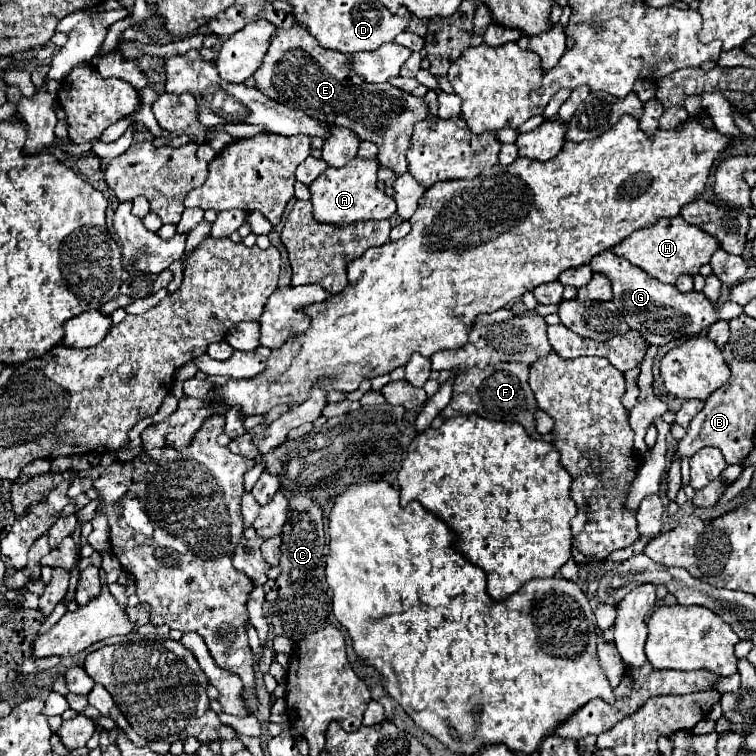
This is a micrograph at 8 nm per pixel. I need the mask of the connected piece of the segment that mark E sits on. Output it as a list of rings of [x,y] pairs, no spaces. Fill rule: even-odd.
[[[295,23],[289,29],[279,27],[273,33],[271,47],[255,71],[257,89],[267,97],[301,109],[309,117],[327,125],[339,125],[351,129],[359,139],[371,141],[379,147],[379,163],[403,175],[409,167],[407,151],[413,133],[413,125],[429,115],[429,107],[423,97],[413,97],[389,83],[369,85],[359,79],[347,65],[347,57],[333,49],[317,45],[317,39],[301,25]]]

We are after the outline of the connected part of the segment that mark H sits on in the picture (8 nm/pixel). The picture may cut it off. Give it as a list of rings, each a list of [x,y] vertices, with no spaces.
[[[683,217],[673,219],[657,219],[653,225],[643,227],[635,233],[631,233],[627,239],[623,239],[617,247],[613,247],[613,253],[619,257],[625,257],[633,265],[639,265],[649,275],[663,283],[675,283],[679,275],[695,275],[699,273],[699,267],[703,263],[709,263],[711,255],[719,249],[719,243],[709,233],[697,229],[695,225],[689,225]]]

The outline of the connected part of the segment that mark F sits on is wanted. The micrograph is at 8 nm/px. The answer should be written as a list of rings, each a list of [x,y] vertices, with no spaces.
[[[497,363],[497,365],[487,365],[485,369],[467,369],[461,371],[455,377],[453,383],[453,399],[451,403],[441,411],[445,419],[453,415],[471,415],[479,413],[485,419],[495,419],[495,421],[517,421],[521,423],[529,435],[539,439],[541,435],[535,431],[535,419],[533,413],[537,409],[535,397],[529,389],[529,367],[525,363]]]

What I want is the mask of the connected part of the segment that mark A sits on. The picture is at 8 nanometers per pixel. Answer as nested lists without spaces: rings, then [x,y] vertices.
[[[355,157],[345,167],[329,167],[321,177],[317,177],[311,185],[311,203],[313,203],[313,215],[319,223],[333,223],[333,225],[347,225],[353,221],[381,221],[389,219],[395,213],[395,201],[393,197],[387,197],[377,189],[377,159],[363,159]]]

